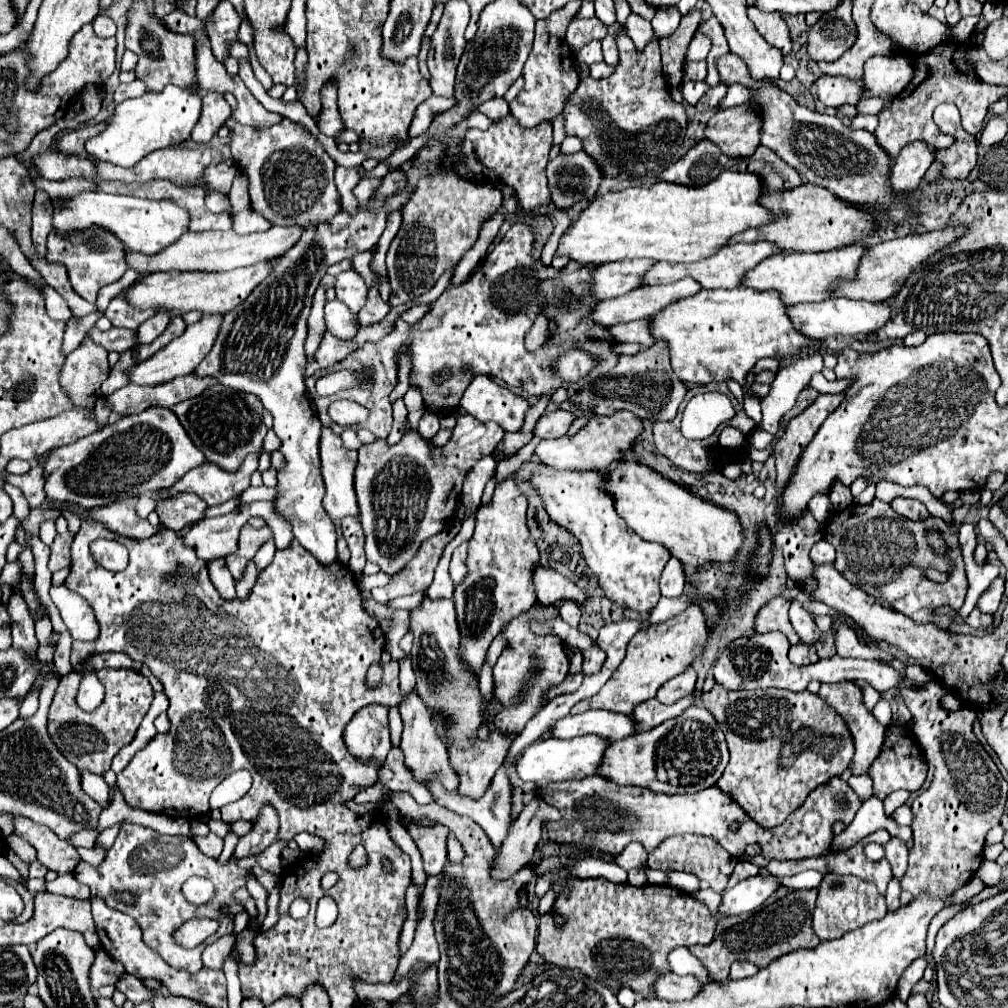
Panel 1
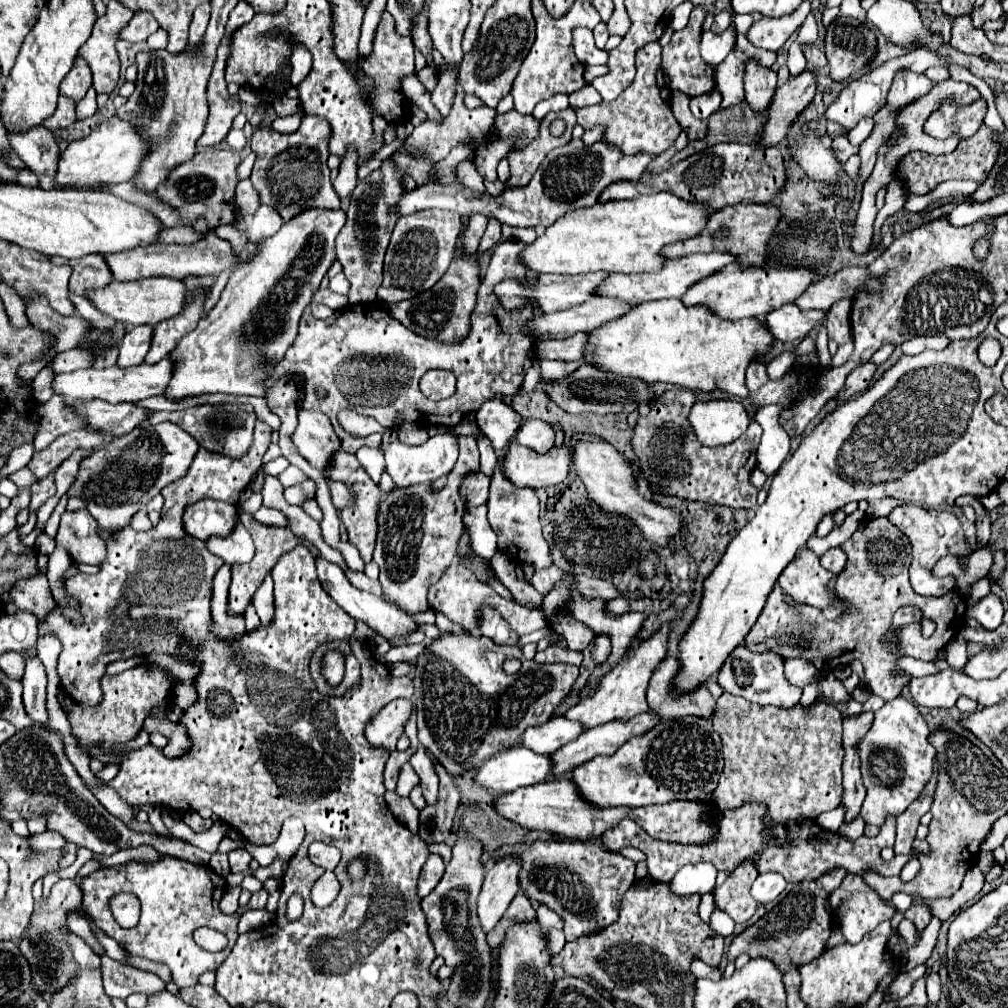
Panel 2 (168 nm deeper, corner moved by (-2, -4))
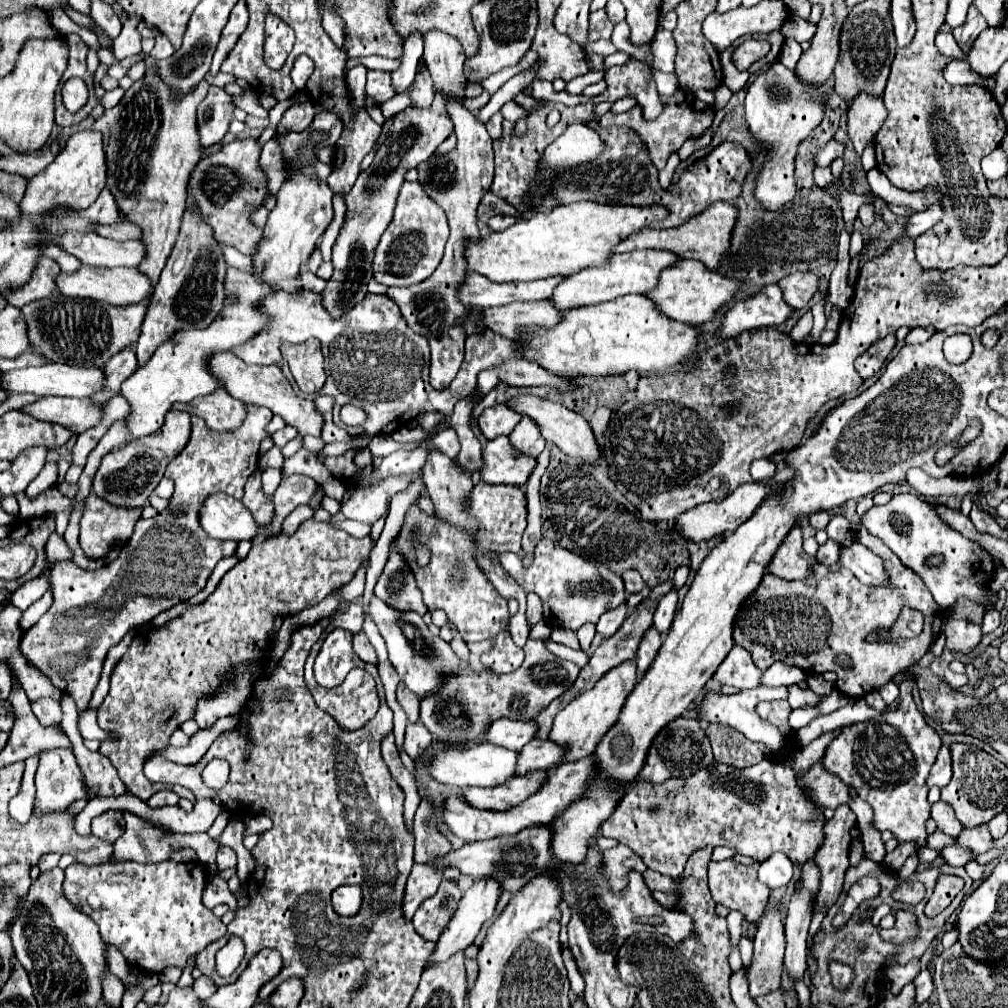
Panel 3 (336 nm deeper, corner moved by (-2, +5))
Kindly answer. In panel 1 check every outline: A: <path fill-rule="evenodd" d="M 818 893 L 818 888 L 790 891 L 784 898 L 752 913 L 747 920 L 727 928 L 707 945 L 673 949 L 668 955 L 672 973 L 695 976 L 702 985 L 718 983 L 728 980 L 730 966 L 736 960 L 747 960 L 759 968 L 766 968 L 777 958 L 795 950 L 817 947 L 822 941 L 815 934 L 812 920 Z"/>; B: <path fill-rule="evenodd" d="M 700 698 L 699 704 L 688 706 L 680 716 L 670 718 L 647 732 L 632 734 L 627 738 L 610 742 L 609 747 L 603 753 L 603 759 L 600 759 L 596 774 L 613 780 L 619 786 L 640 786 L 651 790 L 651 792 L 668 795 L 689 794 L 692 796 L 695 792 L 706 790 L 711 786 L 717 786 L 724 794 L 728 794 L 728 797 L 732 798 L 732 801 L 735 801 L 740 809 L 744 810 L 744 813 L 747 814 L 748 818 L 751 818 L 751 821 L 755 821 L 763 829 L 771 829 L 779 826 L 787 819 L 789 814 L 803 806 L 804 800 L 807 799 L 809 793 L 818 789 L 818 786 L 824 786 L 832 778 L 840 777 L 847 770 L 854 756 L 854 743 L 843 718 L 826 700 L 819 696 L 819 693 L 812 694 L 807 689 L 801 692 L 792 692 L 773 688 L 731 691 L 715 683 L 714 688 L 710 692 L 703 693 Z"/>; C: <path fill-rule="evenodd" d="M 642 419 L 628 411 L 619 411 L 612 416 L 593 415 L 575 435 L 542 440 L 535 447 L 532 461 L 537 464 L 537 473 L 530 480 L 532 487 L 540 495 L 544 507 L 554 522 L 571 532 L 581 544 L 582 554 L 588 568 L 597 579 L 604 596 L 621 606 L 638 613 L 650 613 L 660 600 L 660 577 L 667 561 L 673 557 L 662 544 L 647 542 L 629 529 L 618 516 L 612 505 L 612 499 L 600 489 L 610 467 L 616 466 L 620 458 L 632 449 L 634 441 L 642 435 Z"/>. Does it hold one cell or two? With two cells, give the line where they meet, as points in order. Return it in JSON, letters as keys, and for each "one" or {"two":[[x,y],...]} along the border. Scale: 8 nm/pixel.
{"A":{"two":[[688,947],[704,965],[708,973],[718,981]]},"B":{"two":[[699,704],[717,722],[723,732],[729,752],[728,761],[714,785]]},"C":{"two":[[537,465],[545,464],[555,469],[590,469],[602,470],[604,472]]}}

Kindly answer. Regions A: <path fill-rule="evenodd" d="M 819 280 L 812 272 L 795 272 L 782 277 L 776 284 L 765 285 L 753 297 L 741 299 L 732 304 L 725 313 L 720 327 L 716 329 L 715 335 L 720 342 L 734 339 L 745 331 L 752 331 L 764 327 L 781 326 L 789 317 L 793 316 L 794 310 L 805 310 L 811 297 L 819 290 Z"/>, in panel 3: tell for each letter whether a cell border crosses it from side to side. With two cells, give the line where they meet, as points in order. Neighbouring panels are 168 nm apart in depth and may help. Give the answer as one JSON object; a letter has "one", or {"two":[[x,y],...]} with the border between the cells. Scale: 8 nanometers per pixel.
{"A":{"two":[[775,284],[780,288],[783,299],[794,309]]}}

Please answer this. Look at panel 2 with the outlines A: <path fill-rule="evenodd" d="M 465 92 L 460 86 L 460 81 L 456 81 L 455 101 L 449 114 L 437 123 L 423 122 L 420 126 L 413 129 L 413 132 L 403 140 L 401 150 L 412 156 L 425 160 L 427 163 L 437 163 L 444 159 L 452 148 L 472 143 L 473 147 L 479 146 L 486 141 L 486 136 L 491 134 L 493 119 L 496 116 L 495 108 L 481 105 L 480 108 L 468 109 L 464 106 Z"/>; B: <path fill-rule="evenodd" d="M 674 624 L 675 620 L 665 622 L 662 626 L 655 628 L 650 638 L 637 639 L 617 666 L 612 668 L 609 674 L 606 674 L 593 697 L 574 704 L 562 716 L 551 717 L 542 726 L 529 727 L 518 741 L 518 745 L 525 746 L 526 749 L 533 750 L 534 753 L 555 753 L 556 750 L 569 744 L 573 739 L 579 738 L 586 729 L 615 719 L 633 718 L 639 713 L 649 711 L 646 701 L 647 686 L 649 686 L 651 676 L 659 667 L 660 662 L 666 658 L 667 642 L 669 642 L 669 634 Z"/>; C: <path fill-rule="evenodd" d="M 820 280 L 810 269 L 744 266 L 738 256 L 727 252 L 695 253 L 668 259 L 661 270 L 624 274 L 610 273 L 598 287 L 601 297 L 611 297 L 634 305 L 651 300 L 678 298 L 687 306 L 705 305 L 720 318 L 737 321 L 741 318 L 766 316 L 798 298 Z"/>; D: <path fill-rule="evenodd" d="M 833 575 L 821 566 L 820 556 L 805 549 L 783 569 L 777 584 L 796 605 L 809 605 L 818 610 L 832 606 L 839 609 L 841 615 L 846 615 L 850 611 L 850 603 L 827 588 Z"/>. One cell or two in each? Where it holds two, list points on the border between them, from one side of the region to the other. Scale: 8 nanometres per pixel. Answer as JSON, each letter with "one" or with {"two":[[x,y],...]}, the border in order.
{"A":"one","B":{"two":[[564,714],[568,719],[578,721],[585,729]]},"C":{"two":[[738,263],[734,262],[725,265],[716,272],[695,282],[684,292],[680,299]]},"D":"one"}

